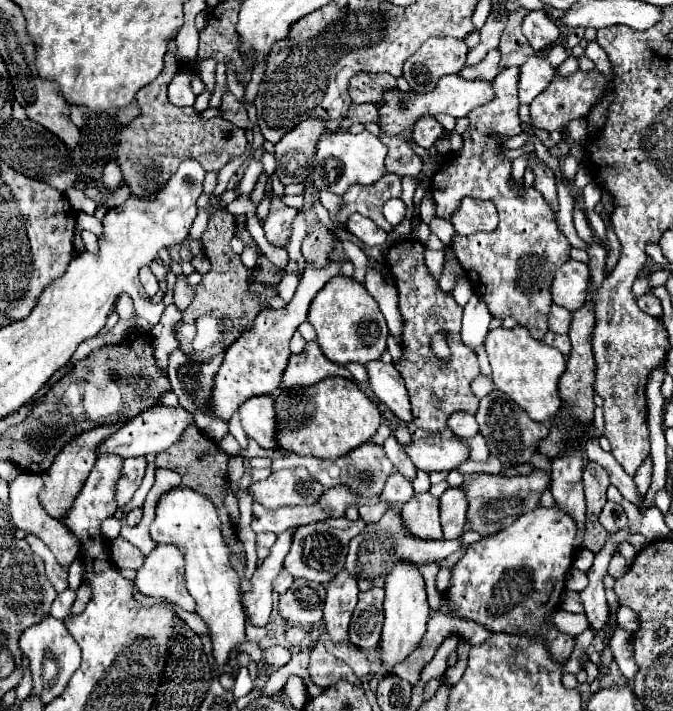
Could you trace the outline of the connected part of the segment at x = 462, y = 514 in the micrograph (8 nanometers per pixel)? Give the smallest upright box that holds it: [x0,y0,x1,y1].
[440,487,466,539]

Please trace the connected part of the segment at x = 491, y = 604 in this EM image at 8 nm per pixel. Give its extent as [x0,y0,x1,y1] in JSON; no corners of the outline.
[448,505,576,659]

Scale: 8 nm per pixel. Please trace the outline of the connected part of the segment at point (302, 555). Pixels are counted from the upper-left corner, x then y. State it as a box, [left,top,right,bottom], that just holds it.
[284,517,368,583]

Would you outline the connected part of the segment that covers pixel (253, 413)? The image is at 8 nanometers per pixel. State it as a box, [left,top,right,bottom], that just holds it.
[238,395,284,453]

